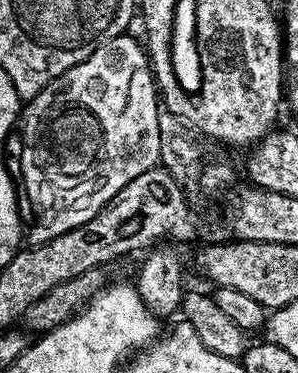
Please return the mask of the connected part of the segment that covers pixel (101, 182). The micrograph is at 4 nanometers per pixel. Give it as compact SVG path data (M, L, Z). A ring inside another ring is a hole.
M124 34L106 40L103 44L93 50L93 54L89 54L89 58L85 58L77 66L73 66L69 70L65 70L51 84L46 84L41 91L26 101L25 107L21 112L21 128L23 124L23 145L19 148L19 172L23 175L23 184L21 180L21 188L27 191L27 196L31 199L31 204L35 207L35 220L39 224L35 224L31 229L26 229L27 236L32 245L44 244L53 238L57 238L61 234L65 234L69 230L73 230L77 226L81 226L85 222L89 222L89 218L96 216L101 209L110 202L118 192L123 189L129 182L133 182L133 178L137 178L137 174L141 174L145 170L156 167L160 163L159 151L161 150L160 139L158 137L158 108L161 105L160 97L157 95L157 85L151 70L151 62L145 51L144 45L139 44L131 37L131 34Z

